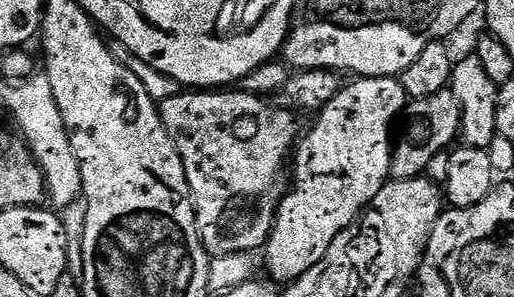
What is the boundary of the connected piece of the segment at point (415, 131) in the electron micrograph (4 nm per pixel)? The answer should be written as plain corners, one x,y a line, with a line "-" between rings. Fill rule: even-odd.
449,89
433,93
433,97
410,100
401,119
403,132
400,135
398,132
391,148
390,178
401,180
420,178
426,172
429,161
433,161
437,153
447,151
459,139
460,121
461,109
457,97
453,97

